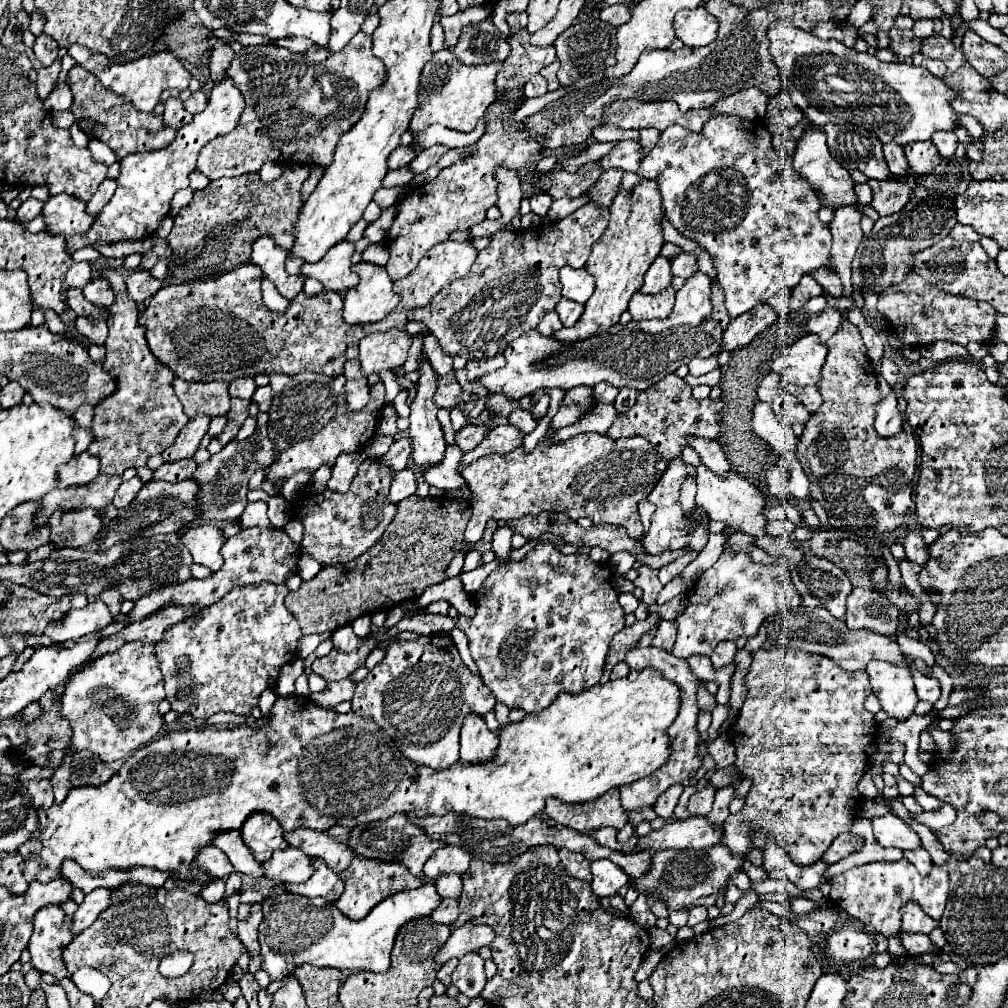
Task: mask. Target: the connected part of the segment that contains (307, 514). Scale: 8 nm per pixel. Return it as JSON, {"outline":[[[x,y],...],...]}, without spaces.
{"outline":[[[365,458],[359,466],[359,472],[351,480],[347,494],[339,494],[329,488],[323,492],[313,488],[301,492],[293,500],[293,516],[297,512],[297,518],[303,524],[303,552],[313,556],[323,566],[335,566],[355,560],[367,548],[371,548],[387,530],[397,512],[397,506],[389,502],[389,486],[393,482],[393,474],[395,472],[389,470],[389,466],[381,466],[377,458]]]}

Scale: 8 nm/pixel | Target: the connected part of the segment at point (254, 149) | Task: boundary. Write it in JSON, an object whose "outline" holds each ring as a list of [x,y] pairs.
{"outline":[[[357,32],[337,54],[331,54],[319,46],[311,46],[301,54],[281,46],[241,46],[235,56],[237,58],[231,62],[231,74],[235,86],[245,98],[245,112],[241,114],[233,132],[203,146],[197,160],[197,170],[201,170],[211,180],[259,172],[265,162],[277,162],[279,156],[285,162],[295,160],[327,168],[333,160],[333,150],[339,138],[355,126],[355,122],[361,118],[361,112],[365,110],[369,92],[381,86],[385,78],[385,66],[379,58],[373,56],[371,36],[365,32]]]}

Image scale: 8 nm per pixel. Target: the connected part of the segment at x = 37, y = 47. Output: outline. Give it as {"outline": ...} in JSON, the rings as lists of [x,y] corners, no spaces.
{"outline":[[[41,34],[41,36],[37,36],[37,40],[33,44],[33,52],[35,52],[35,58],[43,62],[43,66],[51,66],[57,60],[59,44],[53,38],[49,38],[47,34]]]}

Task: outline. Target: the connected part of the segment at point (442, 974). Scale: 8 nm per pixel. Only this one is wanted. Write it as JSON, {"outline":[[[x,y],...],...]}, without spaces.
{"outline":[[[453,958],[453,960],[449,960],[449,962],[445,962],[443,966],[441,966],[441,970],[437,972],[437,980],[439,982],[443,982],[445,986],[449,986],[451,984],[451,972],[455,970],[455,966],[457,966],[457,958]]]}

